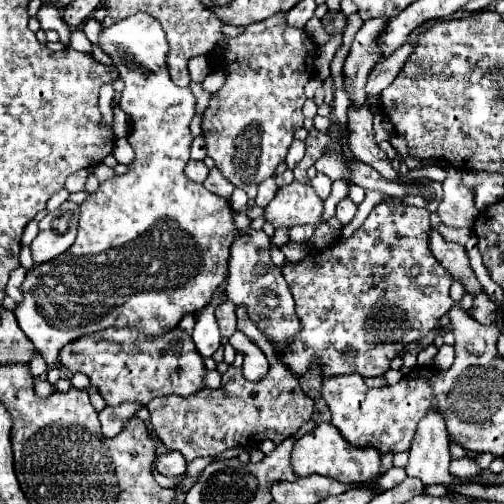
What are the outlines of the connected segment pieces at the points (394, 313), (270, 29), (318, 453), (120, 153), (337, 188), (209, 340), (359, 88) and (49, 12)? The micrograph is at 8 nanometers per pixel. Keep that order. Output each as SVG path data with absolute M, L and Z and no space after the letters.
M382 202L378 206L374 206L374 210L368 214L368 218L364 220L364 224L346 240L334 240L326 250L322 252L314 252L312 250L306 254L304 260L300 262L284 262L282 266L282 276L286 278L286 284L296 300L296 316L302 322L302 332L298 332L294 336L294 340L290 340L290 344L286 344L286 348L282 348L282 364L294 374L294 376L304 376L310 366L316 362L320 366L322 378L326 376L338 376L338 374L354 374L358 372L364 378L370 376L382 376L390 370L390 362L398 356L398 352L402 352L402 348L406 348L406 344L412 344L414 340L422 340L422 336L426 336L432 328L436 328L438 320L450 310L452 306L452 298L450 298L450 286L452 286L452 276L450 272L446 272L446 268L442 268L442 264L438 264L438 260L434 260L430 248L428 248L428 240L430 240L430 212L426 208L416 208L416 206L396 206L396 204L388 204Z
M278 12L264 22L250 24L240 36L221 38L210 53L209 59L216 61L218 68L226 68L228 74L226 84L216 94L212 94L210 106L204 112L202 134L206 140L208 156L216 162L216 168L226 180L230 180L236 188L242 188L248 198L256 198L258 184L274 176L276 166L284 162L288 154L288 148L294 140L294 130L304 122L304 86L314 76L316 44L306 36L304 30L286 26L284 12Z
M320 424L312 432L304 434L292 450L290 464L296 476L320 474L340 482L366 482L372 480L380 470L380 454L374 448L350 448L350 444L342 438L342 434L332 424Z
M120 138L120 140L116 140L116 146L114 146L112 156L118 160L118 164L130 164L132 158L134 158L134 150L128 144L126 138Z
M342 180L342 182L334 182L332 184L332 194L330 194L330 198L324 202L324 216L322 216L322 222L326 222L328 218L330 218L330 206L336 206L342 198L346 198L348 196L348 184Z
M226 280L214 292L212 302L202 312L198 312L198 320L196 320L196 328L192 332L192 340L196 344L196 350L202 354L202 358L210 358L220 348L220 330L218 330L218 322L214 318L214 310L224 302L222 300L224 292L226 292Z
M374 18L366 20L360 32L356 34L356 40L352 44L350 56L344 62L344 90L350 98L352 108L360 108L366 102L366 78L378 58L378 38L384 30L388 20Z
M54 2L42 4L38 14L36 14L36 18L38 18L42 30L56 30L58 36L60 36L60 42L64 46L68 46L68 42L70 42L70 26L62 20L60 8Z

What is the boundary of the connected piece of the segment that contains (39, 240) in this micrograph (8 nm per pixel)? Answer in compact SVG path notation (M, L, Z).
M64 202L62 208L48 212L46 218L40 220L40 232L30 244L32 258L36 264L60 256L74 244L78 218L80 206L74 202Z

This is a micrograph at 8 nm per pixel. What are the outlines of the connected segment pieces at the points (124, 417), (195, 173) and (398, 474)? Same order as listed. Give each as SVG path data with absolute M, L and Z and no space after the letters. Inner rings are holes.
M118 404L118 406L106 406L98 416L100 416L100 424L102 424L102 434L106 434L106 438L116 436L124 424L142 408L142 404Z
M190 160L184 168L184 174L188 180L192 182L204 182L206 176L208 176L208 168L204 162L198 162L198 160Z
M390 468L390 470L378 480L378 490L390 490L390 488L398 486L404 478L406 478L406 470L404 470L404 468Z

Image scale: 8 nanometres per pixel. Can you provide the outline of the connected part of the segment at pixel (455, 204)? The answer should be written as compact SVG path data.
M448 170L448 178L444 180L444 198L438 206L440 220L446 226L472 226L478 210L474 206L474 192L470 192L460 178L458 170Z

